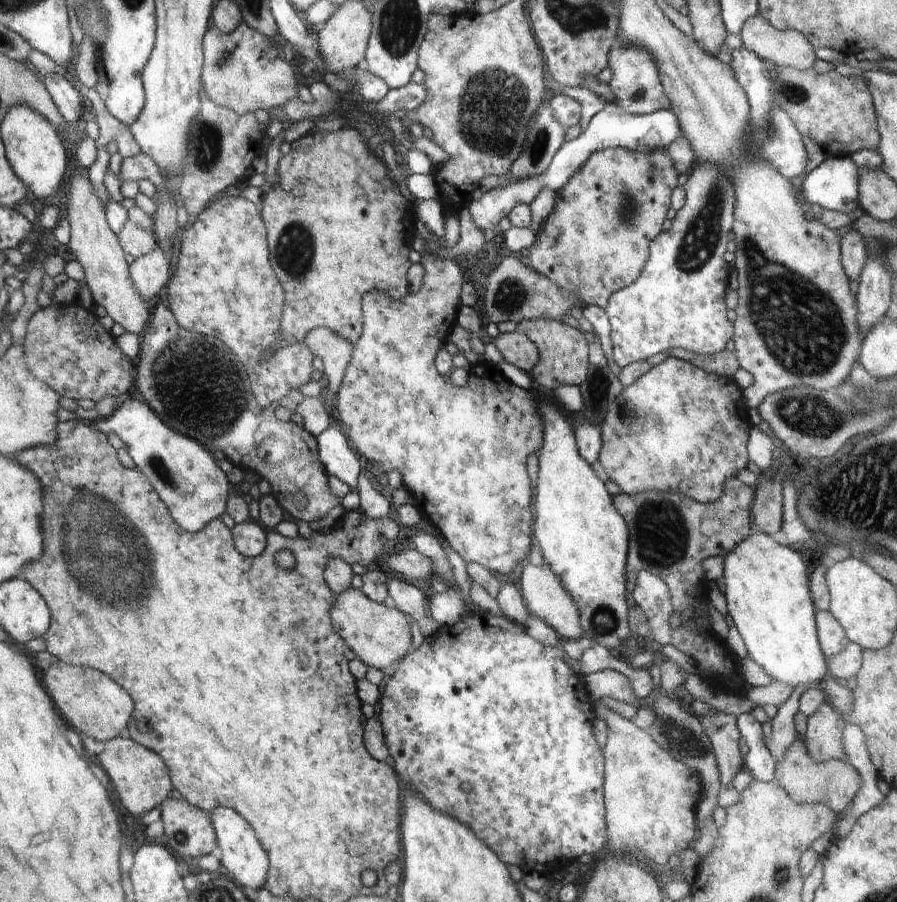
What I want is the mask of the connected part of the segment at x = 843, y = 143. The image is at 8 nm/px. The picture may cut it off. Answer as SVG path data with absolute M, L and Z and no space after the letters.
M772 67L769 71L773 95L777 105L792 119L801 136L810 136L816 142L829 148L832 155L849 156L861 150L876 151L880 142L877 129L875 106L868 92L868 85L857 75L843 76L832 69L830 73L820 74L813 68L799 71L794 67Z

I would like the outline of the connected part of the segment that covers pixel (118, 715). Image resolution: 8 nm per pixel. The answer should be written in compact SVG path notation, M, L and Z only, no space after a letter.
M54 662L44 674L44 684L48 686L48 694L56 698L56 706L60 706L60 714L64 714L64 718L78 732L94 740L108 742L112 738L120 737L132 718L134 712L132 698L126 694L124 688L120 688L114 680L110 680L106 674L98 670Z

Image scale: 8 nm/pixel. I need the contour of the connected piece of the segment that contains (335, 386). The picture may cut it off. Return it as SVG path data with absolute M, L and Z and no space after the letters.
M314 327L304 342L313 356L322 360L329 380L329 394L336 395L353 353L352 345L328 327Z

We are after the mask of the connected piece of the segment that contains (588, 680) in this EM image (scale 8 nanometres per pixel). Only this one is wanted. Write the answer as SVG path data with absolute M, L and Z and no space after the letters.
M605 670L583 676L583 678L590 695L595 698L608 696L620 700L620 702L626 702L634 706L639 705L639 698L636 693L632 692L631 682L625 674Z

